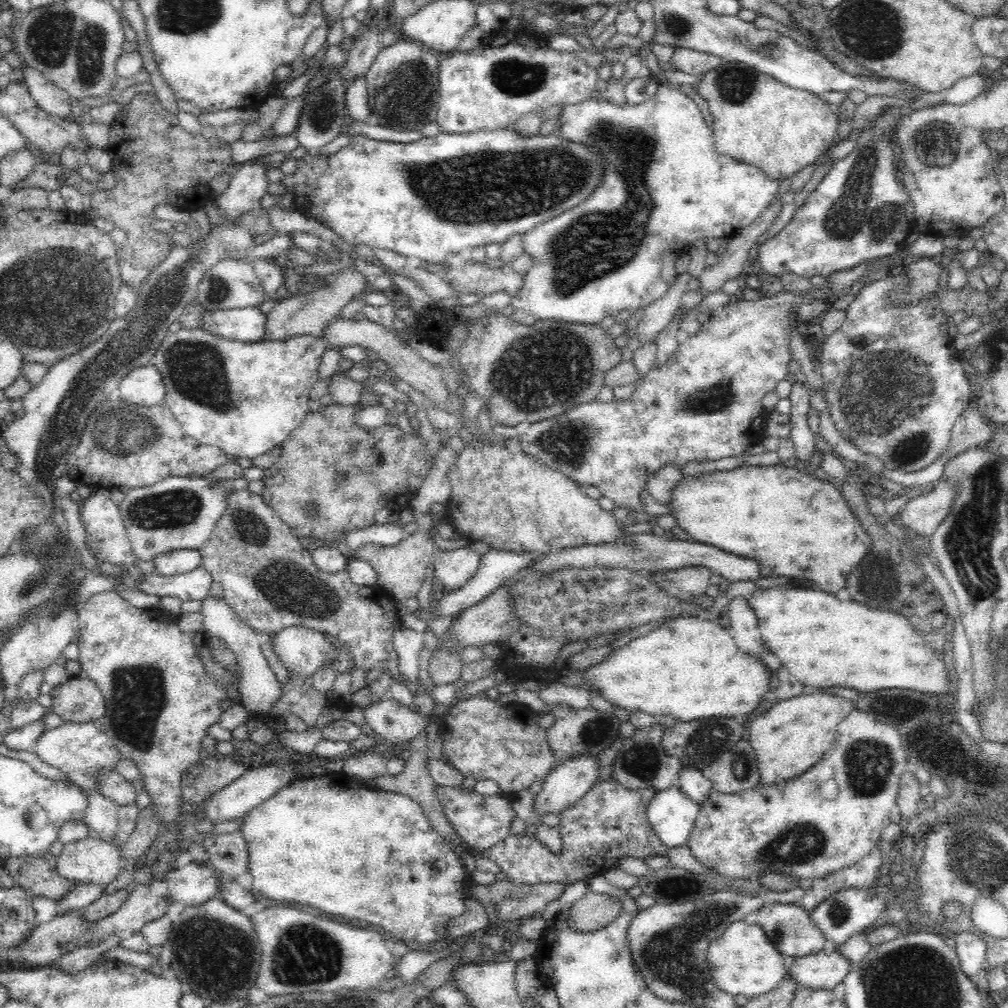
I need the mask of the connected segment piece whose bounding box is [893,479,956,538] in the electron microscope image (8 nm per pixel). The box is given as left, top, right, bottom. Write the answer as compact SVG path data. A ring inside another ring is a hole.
M939 479L929 493L908 500L896 512L893 520L902 529L913 530L918 538L928 537L950 512L954 496L956 496L956 485Z

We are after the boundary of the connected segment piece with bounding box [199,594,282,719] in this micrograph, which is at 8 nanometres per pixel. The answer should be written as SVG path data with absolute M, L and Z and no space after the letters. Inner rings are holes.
M208 594L201 600L199 612L203 614L203 632L209 638L220 638L228 648L236 654L236 659L242 667L242 680L240 680L240 696L238 703L248 711L249 719L259 715L270 715L273 712L275 703L279 702L281 696L281 684L279 684L274 672L270 669L266 658L261 650L263 638L255 630L252 630L235 612L234 609L224 600L224 597L217 597Z

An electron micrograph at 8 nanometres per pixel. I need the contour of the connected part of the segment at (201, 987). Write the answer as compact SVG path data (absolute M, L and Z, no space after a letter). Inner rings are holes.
M216 896L198 906L186 907L173 923L167 941L167 946L172 950L172 970L182 980L182 984L186 982L192 992L204 998L205 1007L212 1002L246 998L248 990L255 986L261 964L261 952L256 930L250 922L250 918L242 914L242 911L228 906Z

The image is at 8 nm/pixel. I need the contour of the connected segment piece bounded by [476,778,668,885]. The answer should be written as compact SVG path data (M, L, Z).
M611 778L597 782L577 804L564 809L559 827L563 847L554 853L538 840L528 836L510 835L488 848L477 851L476 858L487 858L500 869L500 878L513 883L538 884L549 882L570 883L614 867L618 858L630 856L643 859L646 856L663 856L668 847L656 836L646 818L646 810L657 794L654 790L627 790Z

